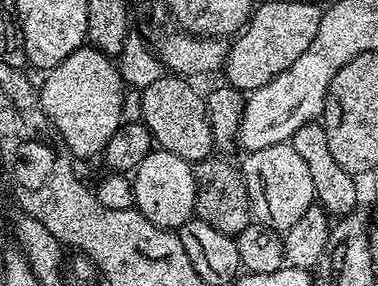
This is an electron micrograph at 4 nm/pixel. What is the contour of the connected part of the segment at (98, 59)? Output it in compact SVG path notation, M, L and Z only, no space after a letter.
M85 45L74 53L70 53L70 57L66 57L66 61L62 61L62 65L47 72L43 79L44 84L41 82L38 87L40 104L46 117L50 117L50 121L56 127L56 132L60 134L62 141L68 147L68 152L77 160L92 159L95 155L97 158L110 141L110 137L114 137L114 133L122 125L122 120L125 118L123 115L126 86L113 56L103 55L95 47Z

